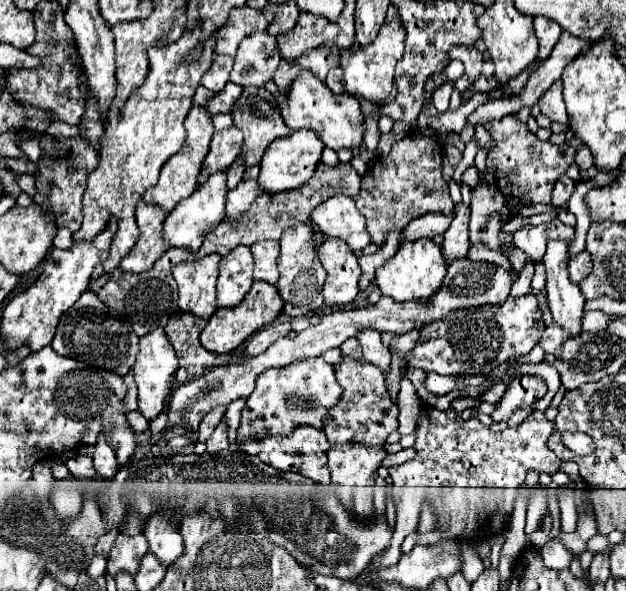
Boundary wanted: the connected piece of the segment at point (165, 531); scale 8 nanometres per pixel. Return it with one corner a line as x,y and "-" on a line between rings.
152,514
144,524
144,536
148,540
150,552
166,566
170,566
184,550
182,534
174,520

